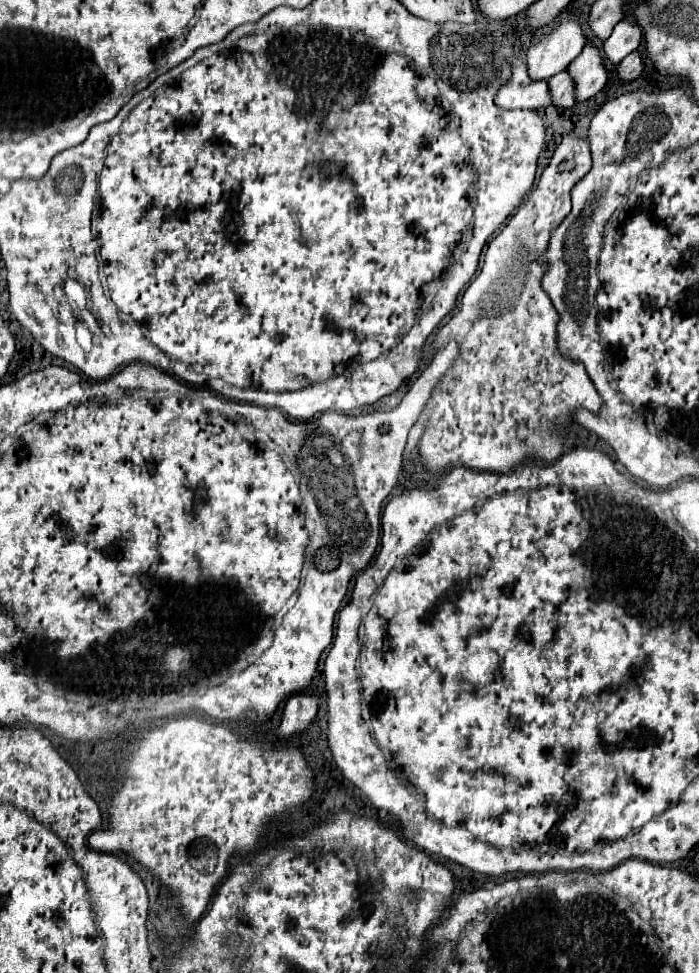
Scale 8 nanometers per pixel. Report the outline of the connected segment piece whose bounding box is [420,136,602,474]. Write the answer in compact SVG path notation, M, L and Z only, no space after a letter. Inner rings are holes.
M564 136L556 148L548 168L542 172L536 190L532 190L516 212L508 218L504 228L490 240L482 272L474 282L468 284L462 294L460 310L438 331L434 342L436 350L442 348L448 340L460 344L460 354L454 360L452 368L440 380L442 392L432 394L428 408L424 410L424 434L420 438L420 454L424 464L436 474L448 464L466 464L472 470L490 470L490 472L508 472L524 462L536 460L554 460L568 451L564 449L568 423L573 420L576 408L586 408L590 412L600 410L600 396L586 376L582 364L574 364L558 352L556 346L556 322L558 314L552 306L548 294L540 288L540 278L544 268L536 262L538 256L546 250L550 230L566 218L570 212L570 190L572 186L588 174L592 168L590 142L578 136Z

